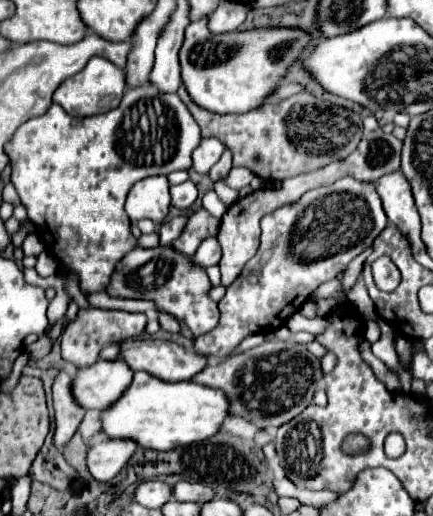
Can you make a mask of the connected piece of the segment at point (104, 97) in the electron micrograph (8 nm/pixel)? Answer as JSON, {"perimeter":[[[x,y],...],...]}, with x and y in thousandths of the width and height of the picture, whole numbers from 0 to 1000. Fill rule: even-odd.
{"perimeter":[[[217,109],[217,112],[208,112],[208,120],[199,124],[199,132],[189,140],[180,140],[176,147],[148,155],[129,171],[125,198],[143,202],[148,213],[157,221],[166,221],[166,225],[217,225],[217,221],[236,221],[236,217],[249,217],[249,213],[268,209],[277,202],[277,194],[282,194],[286,171],[291,171],[286,136],[277,136],[254,116]]]}

